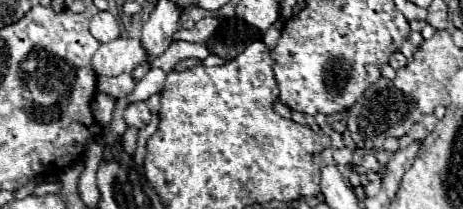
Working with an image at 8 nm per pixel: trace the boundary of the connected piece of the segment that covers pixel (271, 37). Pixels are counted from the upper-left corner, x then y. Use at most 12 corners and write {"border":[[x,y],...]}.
{"border":[[283,21],[271,25],[263,41],[273,51],[275,43],[281,37]]}

